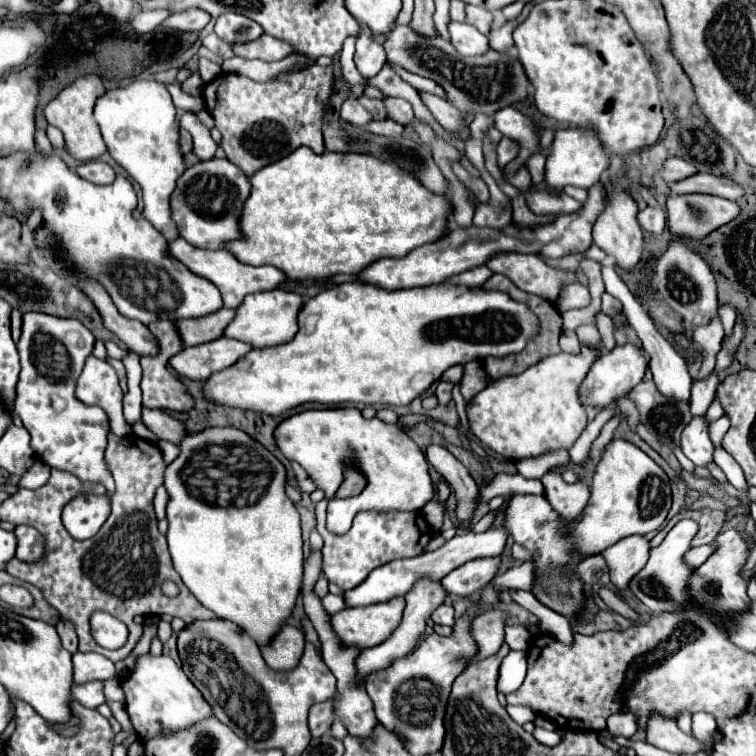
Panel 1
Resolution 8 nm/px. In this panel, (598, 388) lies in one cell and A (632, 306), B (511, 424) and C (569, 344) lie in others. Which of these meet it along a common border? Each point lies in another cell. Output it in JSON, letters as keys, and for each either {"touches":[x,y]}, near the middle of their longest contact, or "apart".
{"A":{"touches":[647,355]},"B":{"touches":[583,379]},"C":"apart"}

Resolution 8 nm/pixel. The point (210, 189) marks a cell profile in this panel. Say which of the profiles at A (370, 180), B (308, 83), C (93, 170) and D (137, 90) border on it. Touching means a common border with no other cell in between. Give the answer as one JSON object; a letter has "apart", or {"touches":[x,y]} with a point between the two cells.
{"A":{"touches":[241,214]},"B":{"touches":[237,166]},"C":"apart","D":{"touches":[169,204]}}

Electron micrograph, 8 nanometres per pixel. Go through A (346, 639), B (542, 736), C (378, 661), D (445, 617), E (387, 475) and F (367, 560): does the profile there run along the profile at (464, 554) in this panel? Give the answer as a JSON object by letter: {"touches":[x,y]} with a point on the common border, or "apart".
{"A":{"touches":[374,603]},"B":"apart","C":{"touches":[418,581]},"D":"apart","E":"apart","F":{"touches":[382,565]}}

